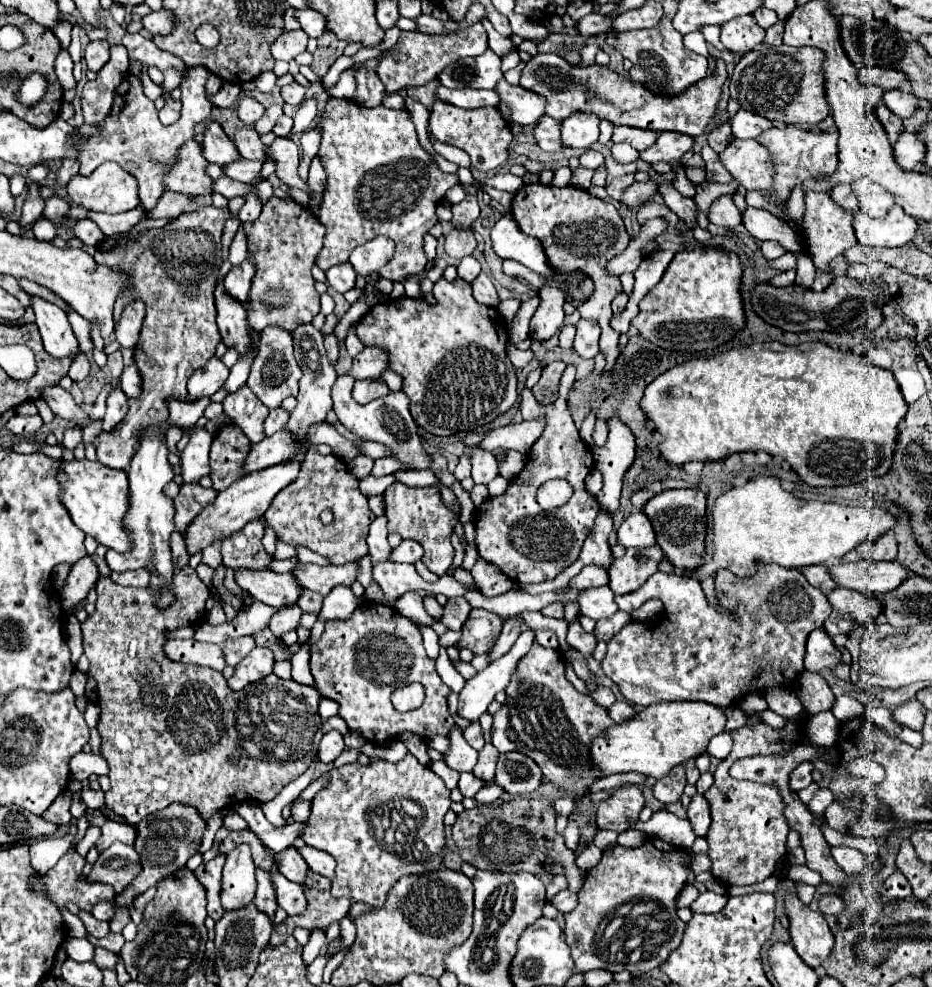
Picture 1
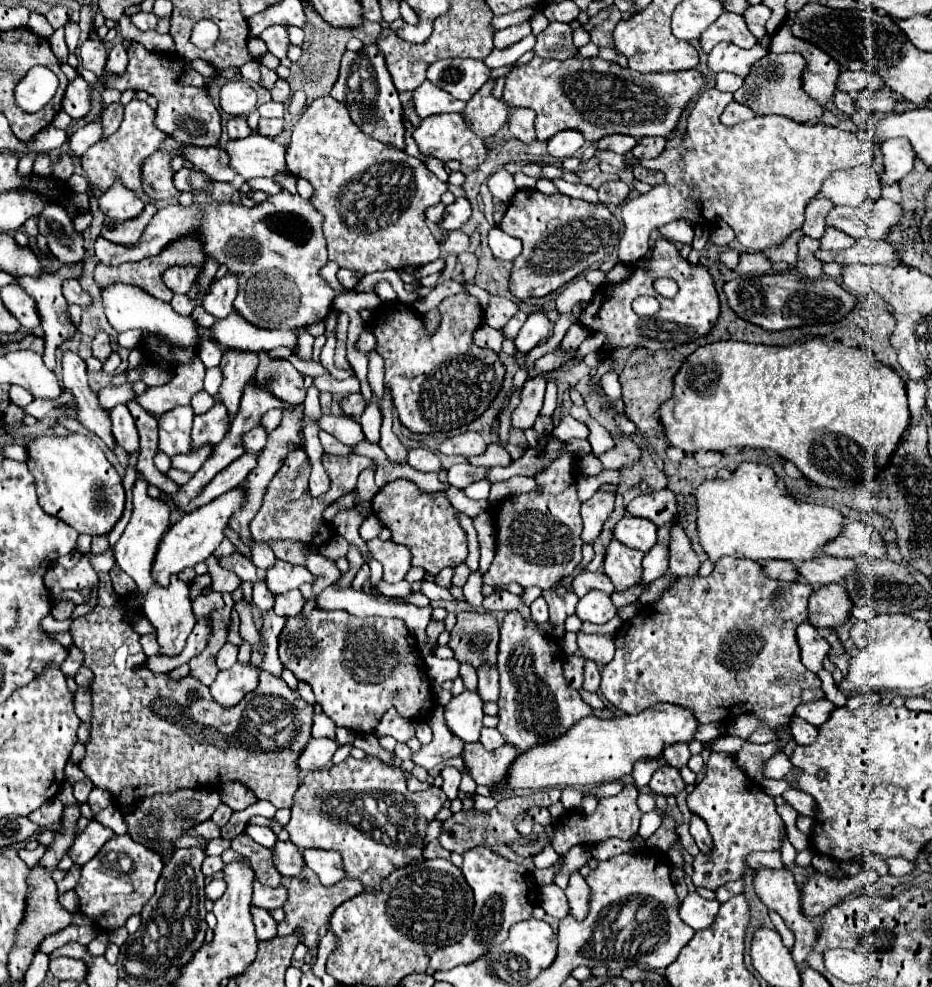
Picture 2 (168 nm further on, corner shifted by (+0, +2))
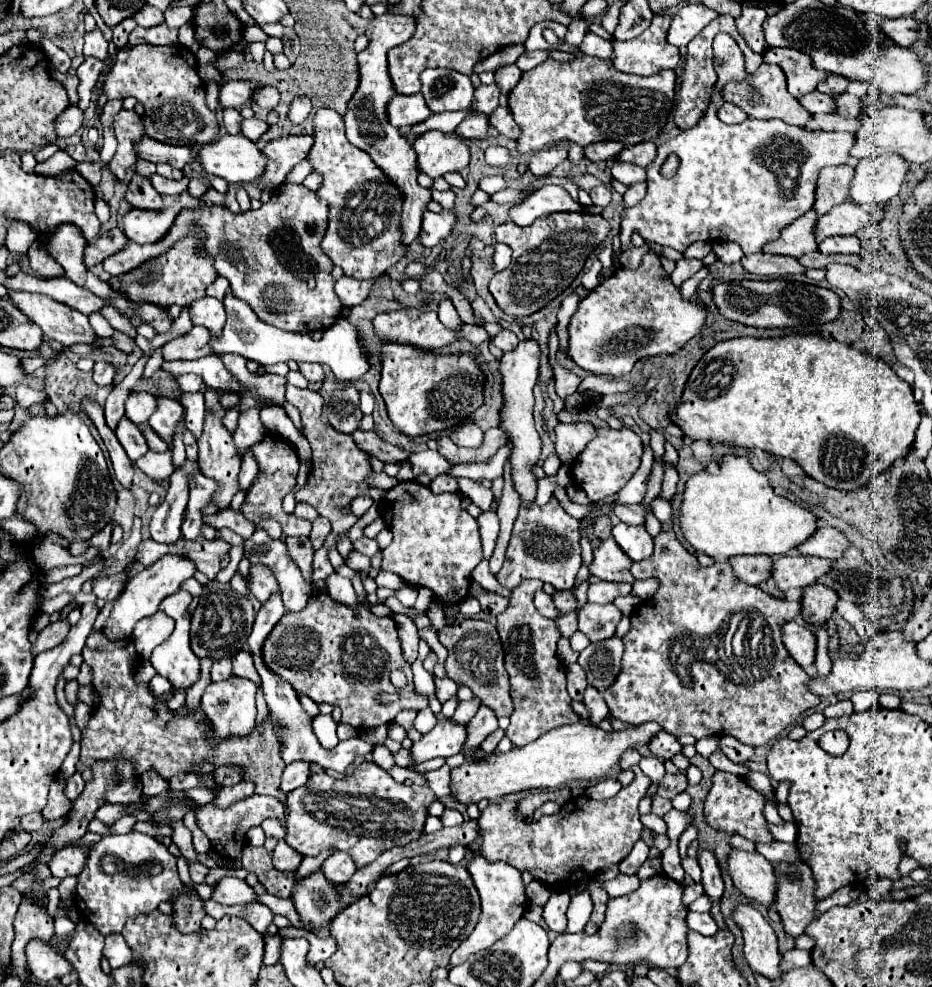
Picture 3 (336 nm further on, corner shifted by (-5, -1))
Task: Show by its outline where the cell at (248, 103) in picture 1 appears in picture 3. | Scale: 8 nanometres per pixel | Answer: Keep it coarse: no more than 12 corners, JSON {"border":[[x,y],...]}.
{"border":[[224,82],[220,106],[242,108],[260,82]]}

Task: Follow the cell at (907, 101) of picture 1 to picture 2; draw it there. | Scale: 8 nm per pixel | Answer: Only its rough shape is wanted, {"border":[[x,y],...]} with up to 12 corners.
{"border":[[889,87],[861,91],[857,103],[869,113],[889,115],[897,99]]}

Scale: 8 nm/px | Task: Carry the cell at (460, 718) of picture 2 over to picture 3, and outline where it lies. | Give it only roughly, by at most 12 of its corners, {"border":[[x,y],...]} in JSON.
{"border":[[444,718],[410,748],[412,766],[454,756],[466,728]]}

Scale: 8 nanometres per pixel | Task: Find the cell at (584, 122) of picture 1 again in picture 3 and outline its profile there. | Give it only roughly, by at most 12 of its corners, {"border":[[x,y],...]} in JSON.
{"border":[[568,142],[536,152],[528,170],[534,176],[550,174],[568,158]]}

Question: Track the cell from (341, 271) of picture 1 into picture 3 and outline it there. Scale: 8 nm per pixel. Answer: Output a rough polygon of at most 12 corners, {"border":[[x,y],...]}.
{"border":[[342,276],[336,294],[352,308],[366,300],[374,280]]}

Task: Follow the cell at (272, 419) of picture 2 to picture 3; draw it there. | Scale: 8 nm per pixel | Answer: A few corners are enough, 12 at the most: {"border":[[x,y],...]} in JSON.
{"border":[[248,408],[238,416],[232,436],[240,458],[244,450],[266,432],[258,408]]}

